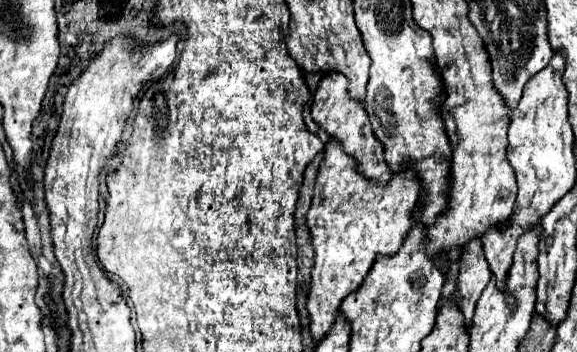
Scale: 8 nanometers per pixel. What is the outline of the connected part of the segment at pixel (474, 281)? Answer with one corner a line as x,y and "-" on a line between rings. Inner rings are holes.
472,241
460,257
460,275
458,275
458,285
456,285
456,305
464,315
464,323
468,331
472,327
476,301
482,295
484,287
488,285
490,277
492,273
484,259
482,243

